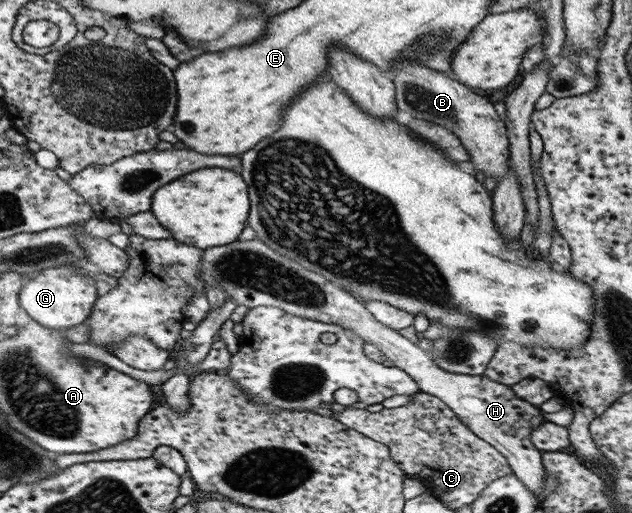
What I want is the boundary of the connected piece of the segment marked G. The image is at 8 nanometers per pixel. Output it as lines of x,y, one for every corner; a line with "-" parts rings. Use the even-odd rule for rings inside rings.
61,264
43,268
25,277
24,284
17,294
17,303
28,316
48,329
66,330
84,323
97,299
95,280
78,273
74,264

